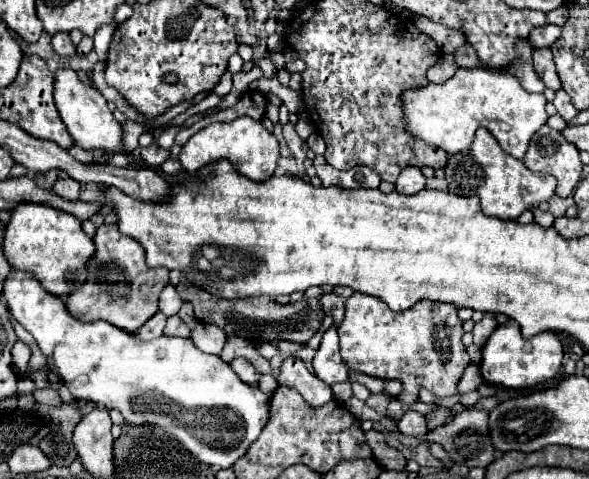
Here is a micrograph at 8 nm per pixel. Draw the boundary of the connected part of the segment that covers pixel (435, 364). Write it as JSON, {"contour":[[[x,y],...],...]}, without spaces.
{"contour":[[[353,292],[345,302],[345,318],[339,326],[341,358],[355,372],[363,372],[381,380],[401,380],[403,390],[399,394],[399,400],[405,404],[417,402],[419,386],[427,388],[437,398],[445,398],[455,394],[455,386],[461,380],[463,370],[469,366],[469,356],[461,344],[463,334],[463,320],[457,316],[457,308],[447,302],[417,302],[411,306],[411,310],[391,312],[389,306],[377,298],[371,298],[363,292]]]}

